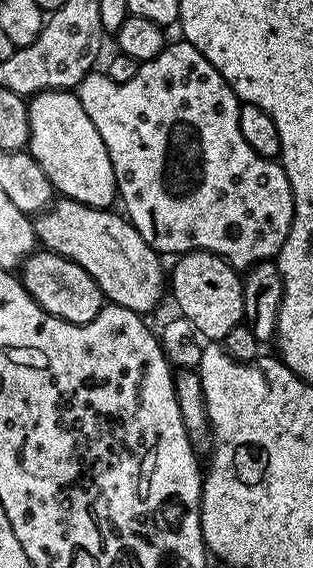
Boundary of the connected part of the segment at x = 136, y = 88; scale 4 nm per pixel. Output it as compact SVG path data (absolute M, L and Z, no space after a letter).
M186 42L168 43L166 48L157 54L157 58L144 60L139 65L137 74L129 78L129 82L113 82L102 71L92 70L79 84L77 95L81 106L85 106L85 114L89 114L89 122L97 126L97 134L101 134L101 142L105 142L105 150L109 150L109 162L113 162L113 174L118 199L123 200L122 211L125 213L131 225L149 242L149 246L160 254L175 252L212 252L222 256L227 263L232 264L237 270L246 270L252 264L278 257L279 251L287 243L287 235L293 222L295 213L295 199L289 178L285 174L282 163L278 159L266 160L245 138L241 138L241 126L239 125L240 99L230 86L221 78L221 74L210 64L192 44Z

